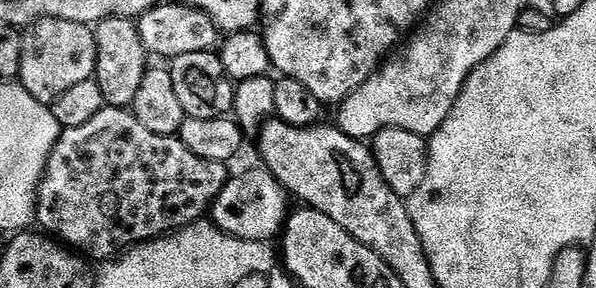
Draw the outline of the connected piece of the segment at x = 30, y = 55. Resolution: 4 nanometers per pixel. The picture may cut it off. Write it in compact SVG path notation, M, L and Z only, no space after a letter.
M46 18L37 20L23 33L24 49L20 63L19 84L38 102L52 105L66 90L96 75L98 46L96 33L87 24Z

